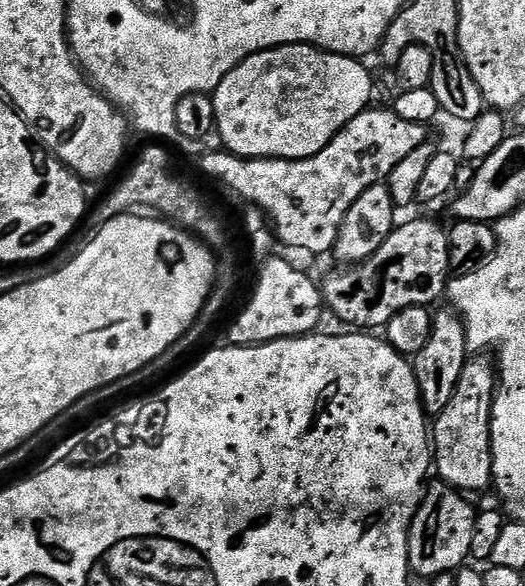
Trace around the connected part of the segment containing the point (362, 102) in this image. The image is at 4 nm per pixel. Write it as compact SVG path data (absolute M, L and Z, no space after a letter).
M276 45L274 49L264 49L257 54L251 54L249 58L243 59L234 70L231 70L223 78L217 88L212 91L213 106L215 107L215 119L217 127L216 136L221 136L221 141L228 152L233 153L236 157L248 157L250 159L272 159L274 161L302 161L308 157L319 155L351 119L355 119L366 109L370 108L373 97L373 77L369 74L369 69L365 66L364 60L356 57L344 57L341 53L326 53L324 49L316 49L314 45Z

